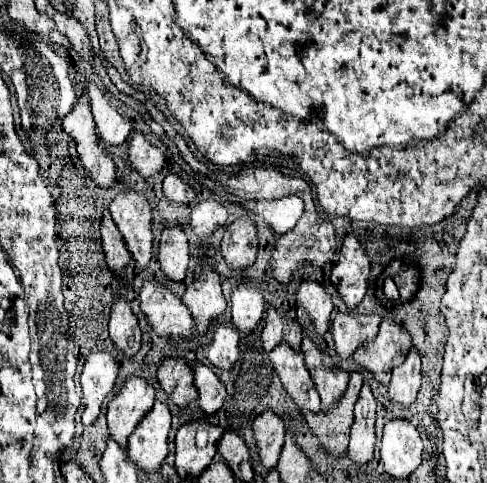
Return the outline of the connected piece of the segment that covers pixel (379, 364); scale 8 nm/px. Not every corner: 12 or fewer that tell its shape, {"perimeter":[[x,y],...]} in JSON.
{"perimeter":[[382,320],[374,342],[352,360],[386,386],[412,348],[408,332]]}

